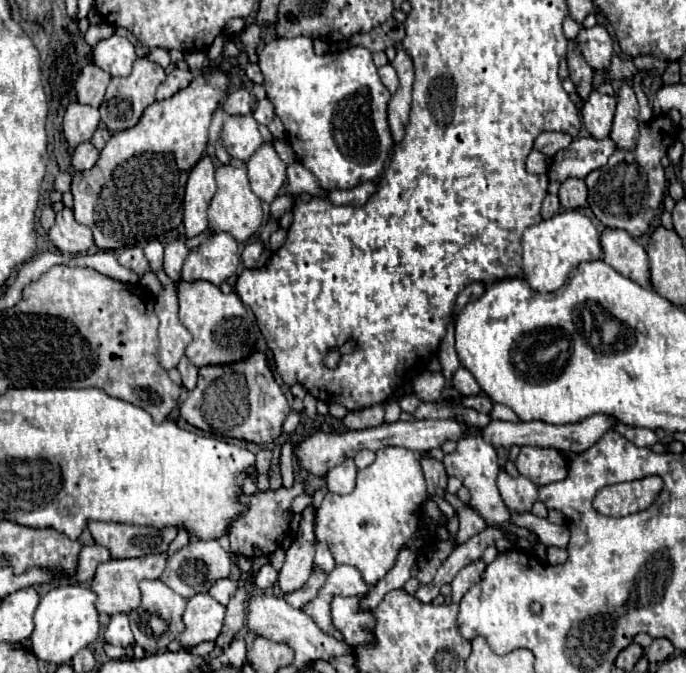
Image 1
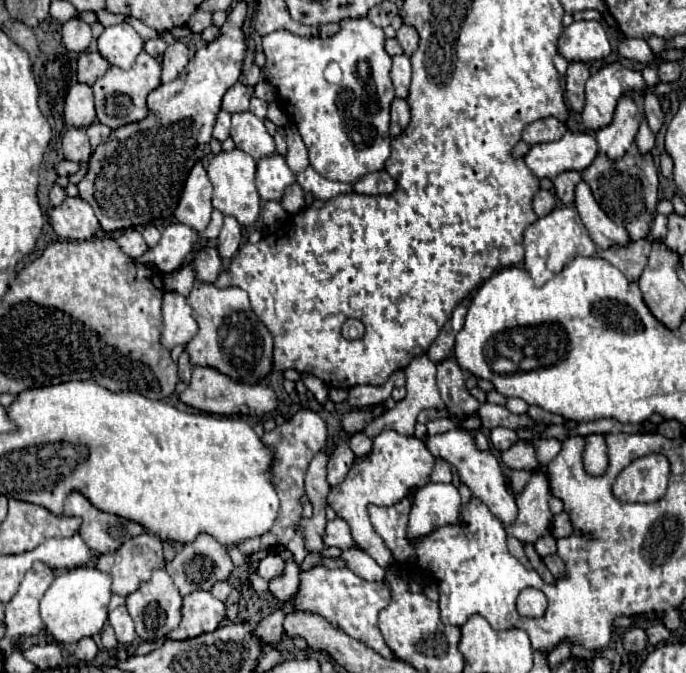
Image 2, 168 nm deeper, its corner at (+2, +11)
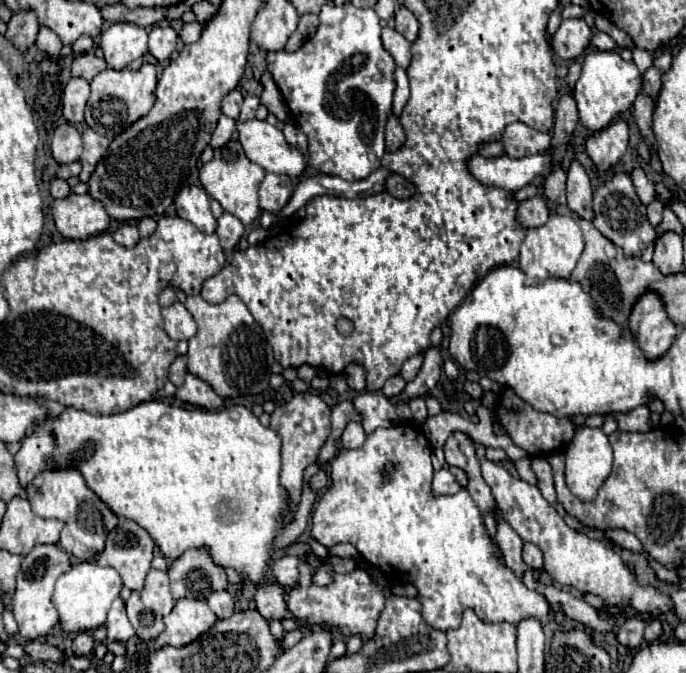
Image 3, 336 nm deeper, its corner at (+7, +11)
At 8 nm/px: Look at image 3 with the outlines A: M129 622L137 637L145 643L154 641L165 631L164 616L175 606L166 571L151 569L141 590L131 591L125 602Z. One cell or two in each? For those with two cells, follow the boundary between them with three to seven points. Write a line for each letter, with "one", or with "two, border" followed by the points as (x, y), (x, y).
A: one

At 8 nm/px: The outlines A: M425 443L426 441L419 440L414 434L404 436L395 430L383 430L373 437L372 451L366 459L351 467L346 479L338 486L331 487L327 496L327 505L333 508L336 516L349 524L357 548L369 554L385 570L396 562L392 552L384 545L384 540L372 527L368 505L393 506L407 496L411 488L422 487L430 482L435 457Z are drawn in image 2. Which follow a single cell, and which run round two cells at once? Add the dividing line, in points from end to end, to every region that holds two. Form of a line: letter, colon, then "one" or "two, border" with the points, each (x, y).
A: one

